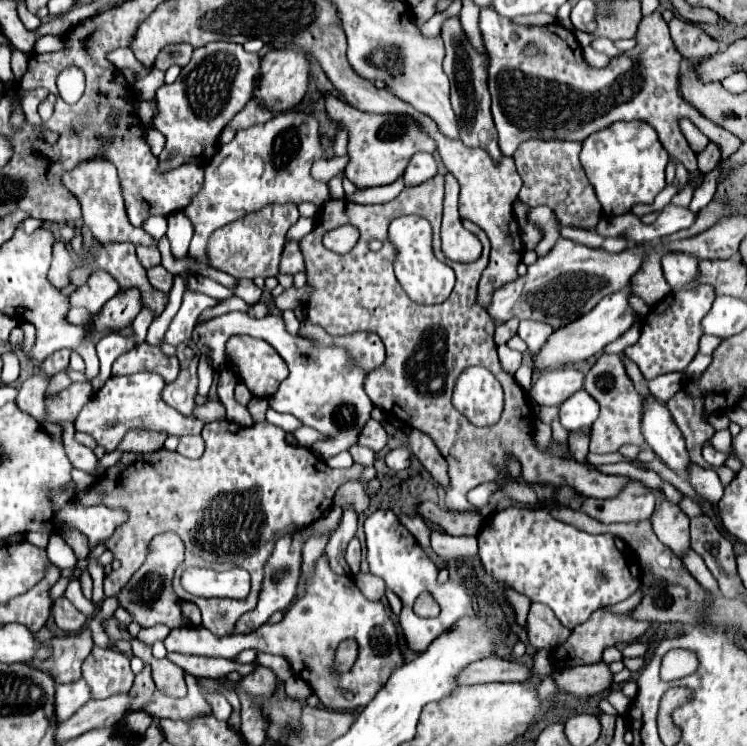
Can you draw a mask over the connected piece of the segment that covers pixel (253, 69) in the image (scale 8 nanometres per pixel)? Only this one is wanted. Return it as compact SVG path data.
M208 43L204 47L198 47L192 55L192 61L182 67L180 77L172 85L162 85L156 91L156 101L158 101L158 117L152 119L152 127L158 129L166 137L166 147L160 153L158 161L162 169L174 169L184 163L194 163L194 165L208 165L212 157L216 155L216 149L220 147L220 133L222 129L230 123L230 119L254 97L256 91L256 81L260 75L260 55L258 53L248 53L244 51L242 45L238 43Z

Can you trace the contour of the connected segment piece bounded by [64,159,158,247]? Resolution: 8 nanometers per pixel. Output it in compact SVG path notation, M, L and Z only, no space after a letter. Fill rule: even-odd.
M96 159L78 165L72 173L64 173L64 185L68 185L68 189L80 201L84 223L90 227L96 241L100 241L102 245L110 245L110 243L132 243L132 245L146 245L146 247L158 245L158 241L154 241L144 229L130 225L126 217L126 207L124 207L124 197L122 197L116 167L108 165L108 161Z

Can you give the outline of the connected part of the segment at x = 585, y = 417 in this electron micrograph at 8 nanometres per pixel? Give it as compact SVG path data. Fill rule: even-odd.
M584 389L574 393L560 405L560 423L568 431L590 427L596 421L596 417L598 417L598 405Z

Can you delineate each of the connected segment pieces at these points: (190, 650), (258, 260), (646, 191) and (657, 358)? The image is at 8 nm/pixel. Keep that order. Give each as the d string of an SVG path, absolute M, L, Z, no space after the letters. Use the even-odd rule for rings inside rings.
M326 553L320 555L320 559L314 565L314 571L310 575L310 579L306 581L306 591L302 597L298 597L290 609L285 612L284 619L276 625L264 625L260 631L250 633L250 635L226 635L226 637L218 637L208 629L174 629L170 631L170 635L164 641L168 651L176 651L176 653L184 653L184 655L204 655L204 657L226 657L232 659L236 657L240 651L244 649L256 649L258 651L266 651L266 653L274 653L274 655L282 655L288 659L290 667L294 669L294 673L304 679L306 683L312 685L312 689L318 693L322 705L326 709L334 709L334 711L360 711L364 709L374 697L376 693L384 687L384 683L388 681L388 677L404 665L404 655L400 651L400 643L398 643L398 631L394 621L388 617L386 607L380 601L370 601L366 599L354 577L352 575L336 575L330 569L328 557ZM344 639L356 639L360 649L358 649L358 659L356 665L348 671L348 673L338 673L334 671L334 657L336 657L336 649L338 643L342 643ZM350 691L354 695L352 701L348 701L344 697L344 693Z
M274 203L266 205L246 217L232 221L220 229L216 229L206 245L206 257L210 265L218 271L224 271L232 277L276 277L280 255L286 243L288 229L298 219L298 205L294 203Z
M612 123L608 129L592 133L584 139L580 161L586 175L602 203L604 215L622 215L636 203L652 203L664 189L664 169L668 165L668 153L656 137L656 131L648 123Z
M698 285L696 289L680 289L676 293L670 293L650 309L648 317L642 323L640 341L624 349L624 355L640 367L646 381L672 371L684 371L688 367L688 363L698 353L698 343L704 333L702 319L710 311L714 297L716 293L712 285Z

